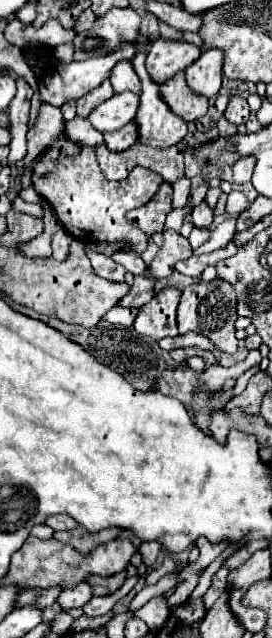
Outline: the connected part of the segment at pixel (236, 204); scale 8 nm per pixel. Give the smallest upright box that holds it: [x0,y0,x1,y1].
[225,191,247,215]

